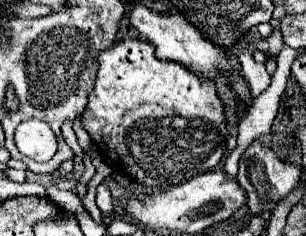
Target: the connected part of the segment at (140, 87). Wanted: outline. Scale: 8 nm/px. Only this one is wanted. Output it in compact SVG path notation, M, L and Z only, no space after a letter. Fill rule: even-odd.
M121 39L99 55L99 71L81 125L93 139L97 151L117 173L129 175L145 187L169 187L183 183L219 165L225 155L227 121L213 81L201 81L189 67L155 57L155 45L141 39Z

